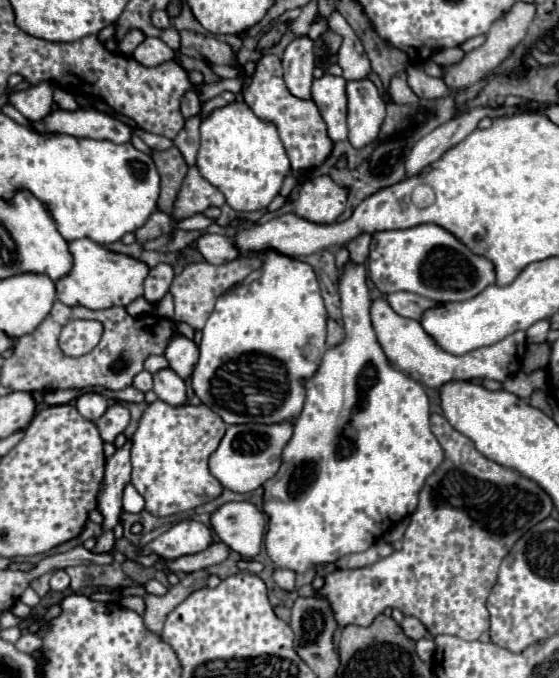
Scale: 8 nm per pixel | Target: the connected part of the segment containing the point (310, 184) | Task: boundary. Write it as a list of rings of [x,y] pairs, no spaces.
[[[317,176],[303,182],[295,202],[295,214],[315,224],[331,224],[345,210],[345,202],[345,188],[337,186],[329,176]]]

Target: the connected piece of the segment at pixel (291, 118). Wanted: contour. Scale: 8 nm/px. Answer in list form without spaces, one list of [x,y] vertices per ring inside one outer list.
[[[267,54],[257,62],[253,82],[245,90],[243,98],[245,98],[247,106],[255,112],[257,118],[277,126],[279,138],[287,150],[291,168],[295,172],[321,166],[331,156],[333,140],[327,134],[327,124],[323,122],[323,118],[317,110],[317,104],[313,100],[301,100],[289,92],[289,88],[283,82],[283,68],[281,68],[281,60],[277,56]]]

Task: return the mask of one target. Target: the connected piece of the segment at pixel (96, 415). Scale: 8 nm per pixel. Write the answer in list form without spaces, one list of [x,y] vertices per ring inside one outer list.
[[[85,394],[85,396],[77,398],[77,402],[75,402],[75,408],[89,422],[97,422],[105,414],[107,406],[109,406],[107,400],[103,396],[99,396],[99,394]]]

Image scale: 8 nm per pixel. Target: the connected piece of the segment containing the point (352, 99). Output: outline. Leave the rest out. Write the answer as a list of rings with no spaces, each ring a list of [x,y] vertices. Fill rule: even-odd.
[[[367,78],[347,82],[347,100],[349,142],[355,148],[363,148],[365,144],[371,144],[379,134],[379,128],[385,120],[385,102],[375,84]]]

